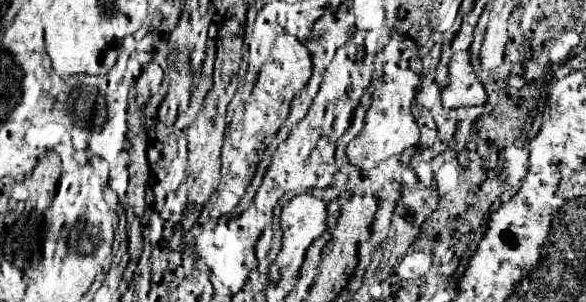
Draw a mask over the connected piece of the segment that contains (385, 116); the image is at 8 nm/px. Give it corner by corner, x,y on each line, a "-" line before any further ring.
403,69
403,73
399,73
395,79
387,79
385,83
375,87
363,129
345,149
351,165
359,169
373,169
379,161
385,161
391,155
399,155
403,149
419,143
419,127
411,115
411,103
415,99
419,83
421,81
413,71

